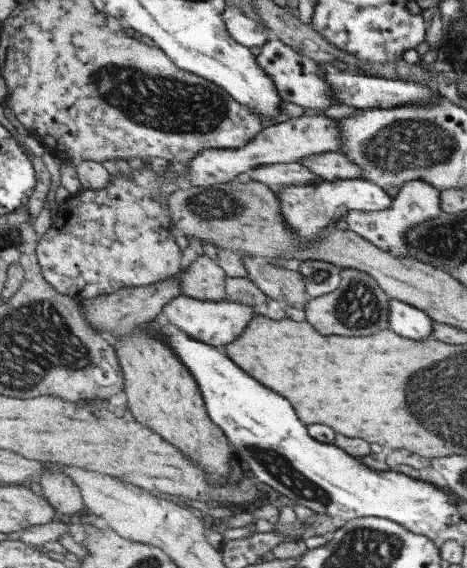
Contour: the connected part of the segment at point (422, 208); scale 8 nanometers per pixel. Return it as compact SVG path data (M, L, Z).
M413 179L405 182L395 197L394 205L385 211L364 211L352 210L346 217L349 229L358 232L364 236L364 239L376 244L376 247L387 251L392 255L409 255L408 244L406 244L405 235L418 223L430 221L440 216L441 197L438 191L431 183L424 179Z

